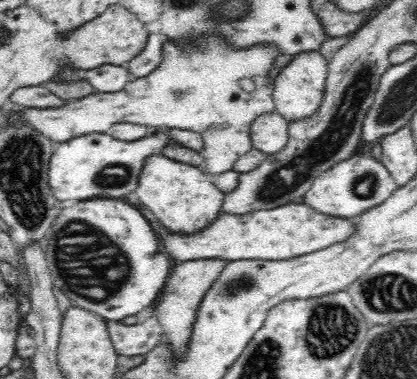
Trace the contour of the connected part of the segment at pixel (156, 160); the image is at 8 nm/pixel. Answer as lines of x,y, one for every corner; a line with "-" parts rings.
161,154
149,156
144,161
133,191
146,214
158,220
166,233
174,235
192,234
209,225
222,211
225,195
204,170

